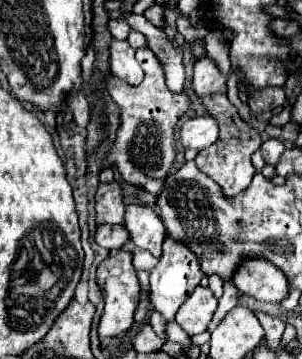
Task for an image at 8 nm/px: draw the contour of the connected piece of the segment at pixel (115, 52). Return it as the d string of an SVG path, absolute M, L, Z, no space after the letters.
M111 42L111 72L113 76L135 86L143 82L143 70L135 60L135 50L127 42Z

